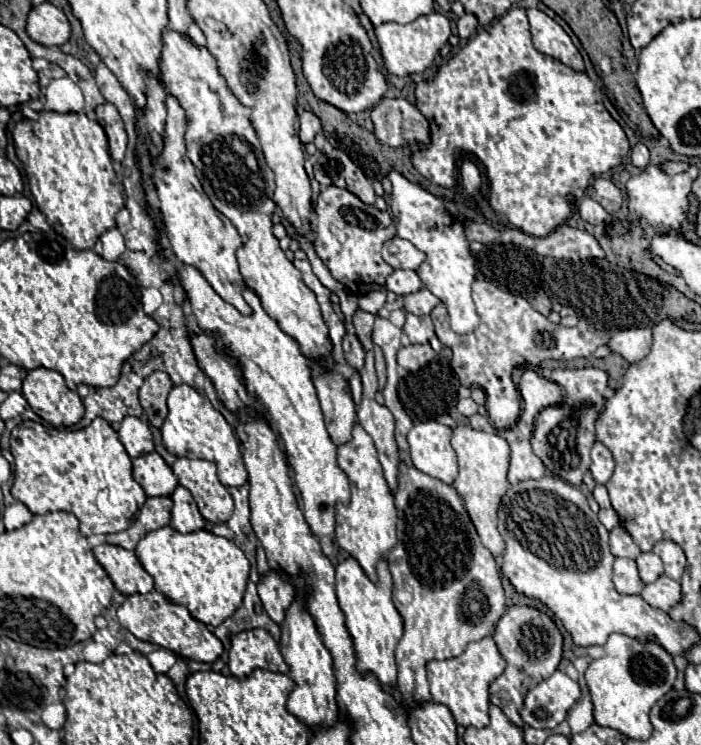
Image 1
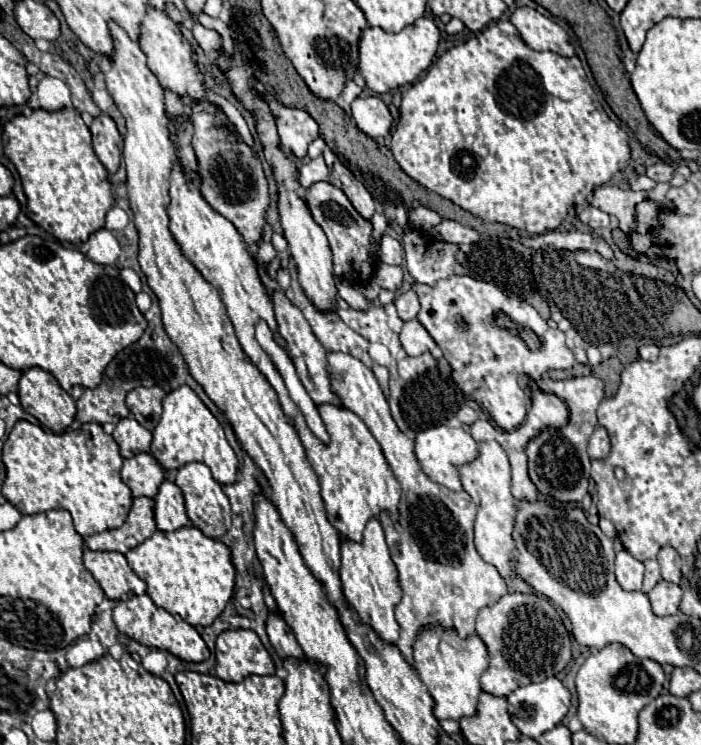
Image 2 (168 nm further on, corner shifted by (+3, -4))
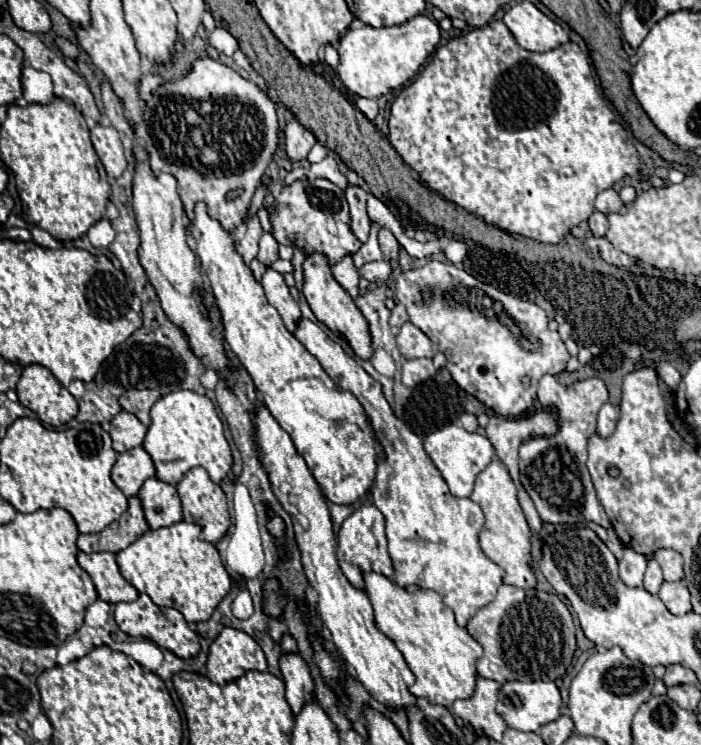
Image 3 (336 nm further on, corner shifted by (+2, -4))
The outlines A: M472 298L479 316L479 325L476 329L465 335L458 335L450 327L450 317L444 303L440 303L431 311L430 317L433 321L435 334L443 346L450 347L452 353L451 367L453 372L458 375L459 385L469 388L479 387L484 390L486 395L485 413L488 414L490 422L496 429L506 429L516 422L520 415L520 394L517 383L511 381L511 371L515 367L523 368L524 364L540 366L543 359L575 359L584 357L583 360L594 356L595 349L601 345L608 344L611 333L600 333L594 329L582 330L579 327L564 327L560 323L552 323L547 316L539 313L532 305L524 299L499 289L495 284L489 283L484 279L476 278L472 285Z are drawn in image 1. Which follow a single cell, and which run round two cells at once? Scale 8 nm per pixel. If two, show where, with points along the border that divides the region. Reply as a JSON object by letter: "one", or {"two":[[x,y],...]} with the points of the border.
{"A":"one"}

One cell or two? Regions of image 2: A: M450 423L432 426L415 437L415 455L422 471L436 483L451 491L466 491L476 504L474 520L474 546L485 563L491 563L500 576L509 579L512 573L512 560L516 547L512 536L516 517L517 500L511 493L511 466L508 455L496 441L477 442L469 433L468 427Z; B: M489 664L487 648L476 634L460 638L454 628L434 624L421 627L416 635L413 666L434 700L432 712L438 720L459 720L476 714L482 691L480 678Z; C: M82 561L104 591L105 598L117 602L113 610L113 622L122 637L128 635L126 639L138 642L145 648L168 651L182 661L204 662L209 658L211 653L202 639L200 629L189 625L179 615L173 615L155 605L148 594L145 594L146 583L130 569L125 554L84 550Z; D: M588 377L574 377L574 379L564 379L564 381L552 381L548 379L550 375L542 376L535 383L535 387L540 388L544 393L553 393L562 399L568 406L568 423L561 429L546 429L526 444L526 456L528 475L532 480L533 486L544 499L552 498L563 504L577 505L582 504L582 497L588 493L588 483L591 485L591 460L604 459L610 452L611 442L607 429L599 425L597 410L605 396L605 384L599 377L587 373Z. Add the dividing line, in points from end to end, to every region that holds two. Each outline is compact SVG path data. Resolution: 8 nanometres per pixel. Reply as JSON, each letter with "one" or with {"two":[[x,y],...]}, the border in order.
{"A":{"two":[[479,442],[478,457],[471,462],[467,462],[458,470],[460,484],[463,489]]},"B":"one","C":{"two":[[144,594],[130,597],[116,601]]},"D":{"two":[[598,425],[593,429],[587,443],[587,455],[591,459]]}}

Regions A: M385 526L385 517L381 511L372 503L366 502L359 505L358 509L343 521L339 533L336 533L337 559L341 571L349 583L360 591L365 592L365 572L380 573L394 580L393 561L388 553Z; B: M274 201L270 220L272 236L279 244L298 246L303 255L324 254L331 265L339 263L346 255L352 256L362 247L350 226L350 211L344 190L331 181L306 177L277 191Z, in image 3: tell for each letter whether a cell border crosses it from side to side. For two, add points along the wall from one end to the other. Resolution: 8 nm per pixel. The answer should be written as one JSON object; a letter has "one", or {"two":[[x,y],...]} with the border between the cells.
{"A":"one","B":"one"}

